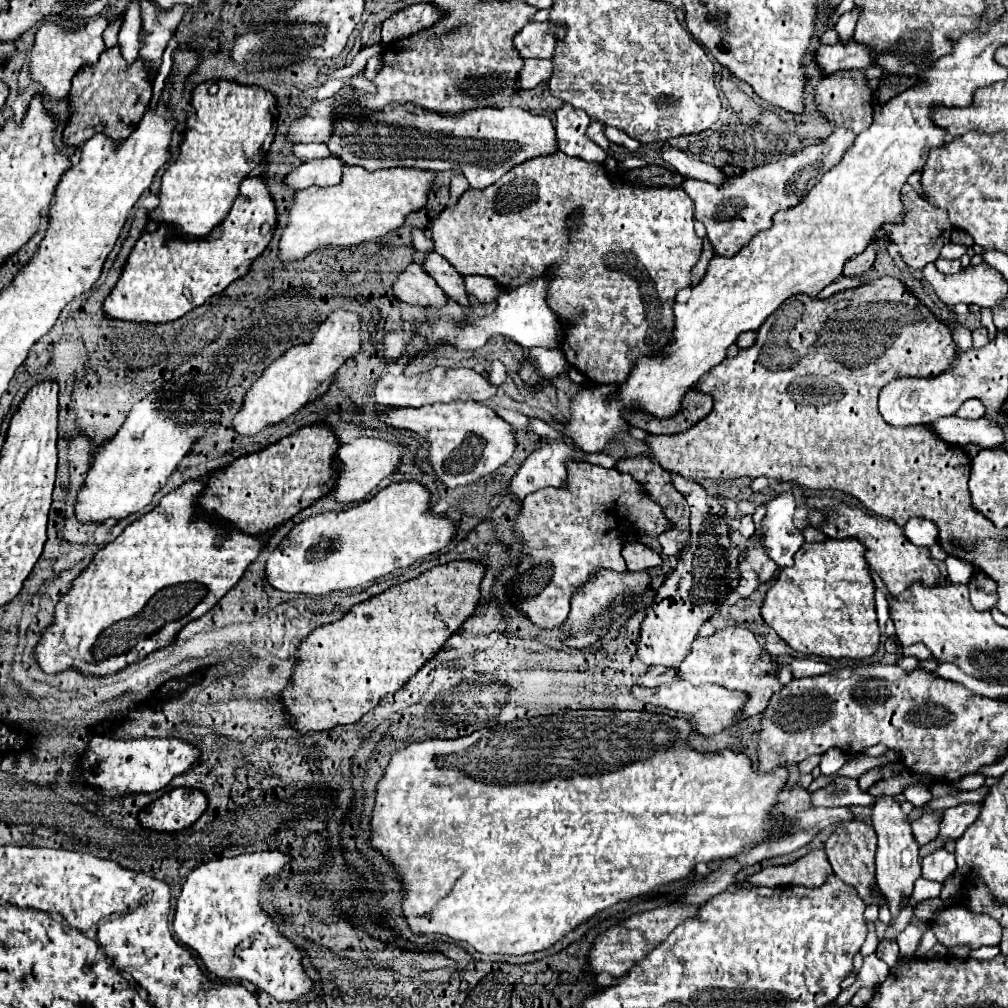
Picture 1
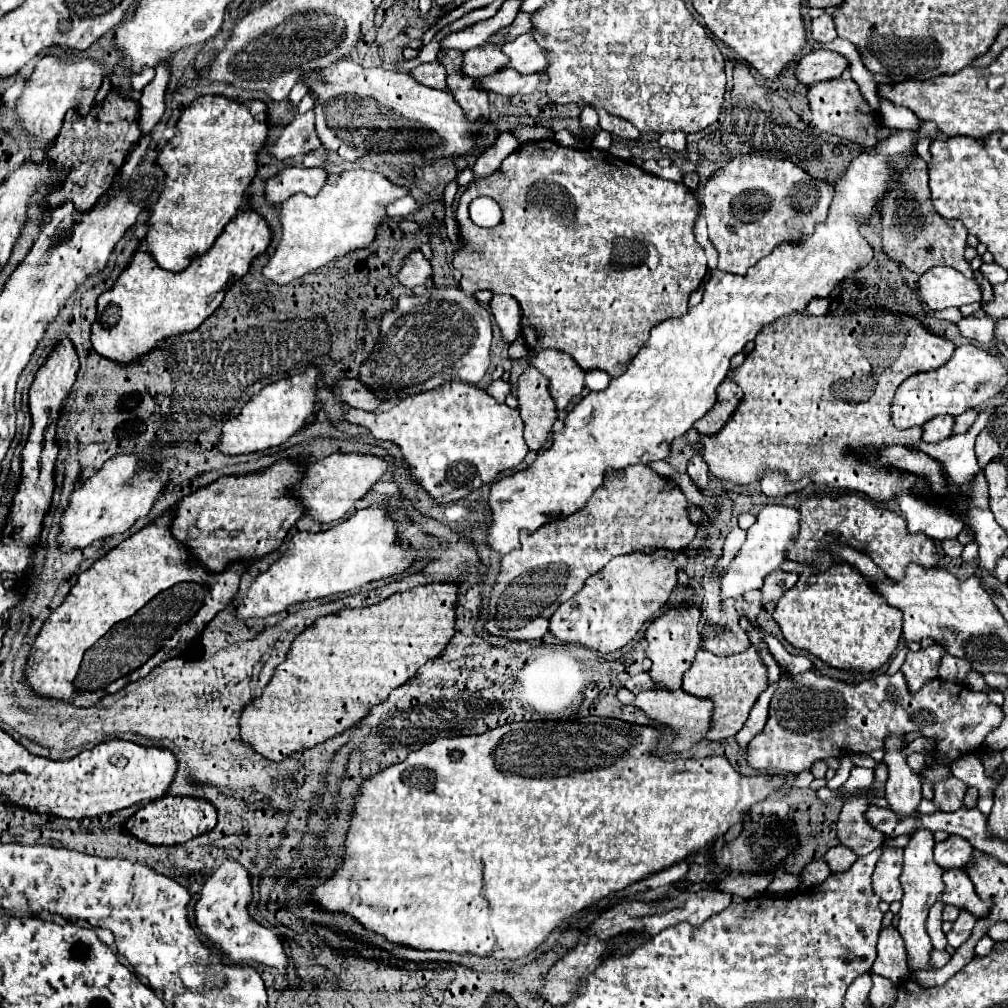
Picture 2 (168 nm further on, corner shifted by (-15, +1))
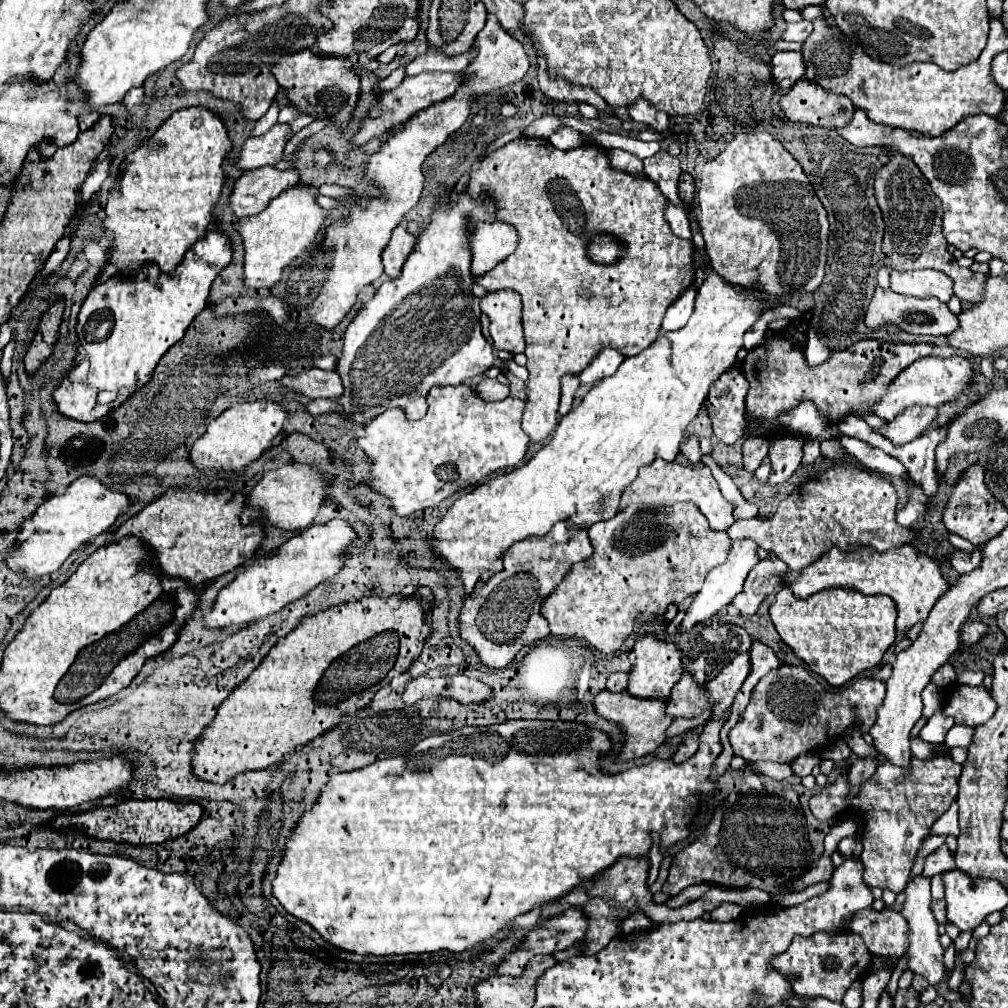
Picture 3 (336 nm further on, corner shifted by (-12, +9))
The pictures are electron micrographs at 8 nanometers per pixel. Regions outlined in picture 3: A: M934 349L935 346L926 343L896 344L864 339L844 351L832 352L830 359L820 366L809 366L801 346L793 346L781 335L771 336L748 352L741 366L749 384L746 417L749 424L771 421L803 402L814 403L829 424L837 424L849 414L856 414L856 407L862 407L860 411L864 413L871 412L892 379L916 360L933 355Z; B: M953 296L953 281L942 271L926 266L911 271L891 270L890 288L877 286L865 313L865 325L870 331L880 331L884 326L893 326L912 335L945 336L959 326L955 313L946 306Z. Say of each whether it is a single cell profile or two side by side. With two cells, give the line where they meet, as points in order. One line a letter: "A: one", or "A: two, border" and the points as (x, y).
A: one
B: two, border (890, 287), (899, 294), (934, 297), (945, 303)

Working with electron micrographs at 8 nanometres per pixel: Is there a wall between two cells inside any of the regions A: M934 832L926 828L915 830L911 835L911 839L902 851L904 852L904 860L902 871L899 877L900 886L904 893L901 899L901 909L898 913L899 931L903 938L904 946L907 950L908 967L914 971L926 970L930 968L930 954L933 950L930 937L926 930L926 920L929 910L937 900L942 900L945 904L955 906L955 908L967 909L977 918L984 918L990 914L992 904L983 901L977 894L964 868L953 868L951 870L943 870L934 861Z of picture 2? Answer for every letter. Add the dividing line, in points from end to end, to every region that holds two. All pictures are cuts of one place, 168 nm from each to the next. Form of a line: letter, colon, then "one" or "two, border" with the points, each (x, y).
A: two, border (944, 870), (941, 874), (943, 889), (939, 896), (940, 899)

